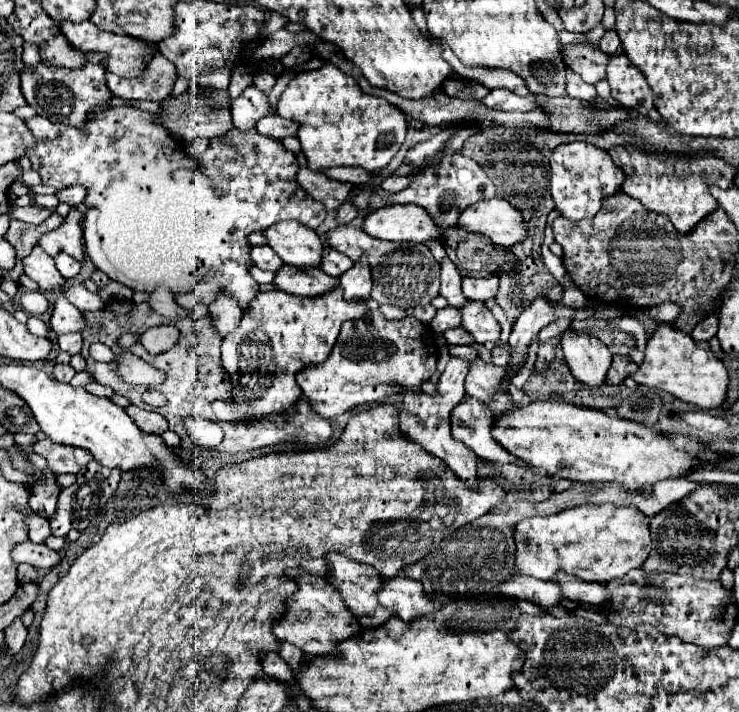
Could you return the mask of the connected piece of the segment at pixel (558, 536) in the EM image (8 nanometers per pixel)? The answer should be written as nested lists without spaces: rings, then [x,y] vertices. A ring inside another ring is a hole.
[[[578,505],[554,515],[536,515],[530,519],[522,519],[516,529],[514,537],[518,543],[516,551],[516,569],[514,575],[530,575],[542,581],[552,581],[558,569],[584,579],[584,581],[612,581],[624,577],[630,569],[642,567],[650,553],[652,533],[648,529],[648,515],[644,515],[638,507],[618,507],[618,505]],[[530,541],[530,547],[524,545]]]

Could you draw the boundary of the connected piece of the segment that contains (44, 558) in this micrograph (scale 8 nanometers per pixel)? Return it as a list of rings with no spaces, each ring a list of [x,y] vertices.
[[[24,541],[24,545],[18,545],[14,551],[12,551],[12,557],[16,563],[28,563],[36,569],[44,569],[44,571],[50,571],[52,567],[56,567],[62,557],[58,551],[46,547],[46,545],[36,545],[32,541]]]

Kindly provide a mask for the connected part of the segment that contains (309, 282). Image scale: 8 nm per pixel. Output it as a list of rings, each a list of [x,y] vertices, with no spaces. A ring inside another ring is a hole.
[[[284,265],[274,273],[276,289],[282,289],[300,297],[314,297],[330,291],[338,285],[338,279],[326,275],[320,269],[292,269],[292,265]]]

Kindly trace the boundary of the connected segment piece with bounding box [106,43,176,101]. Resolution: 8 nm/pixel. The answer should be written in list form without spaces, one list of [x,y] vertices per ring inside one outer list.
[[[150,43],[150,49],[152,59],[138,77],[118,77],[106,73],[106,85],[112,91],[112,95],[122,99],[162,101],[172,93],[176,81],[176,67],[166,57],[162,57],[156,43]]]

